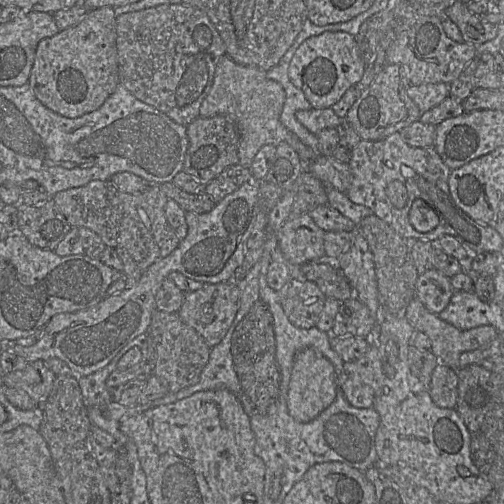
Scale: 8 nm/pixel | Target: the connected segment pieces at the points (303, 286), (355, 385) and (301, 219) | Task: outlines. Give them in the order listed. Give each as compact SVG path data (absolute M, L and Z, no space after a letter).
M291 278L278 292L284 313L294 326L316 326L327 297L314 282Z
M373 342L362 357L344 362L338 374L338 390L351 406L359 409L371 408L380 386L381 375L380 354Z
M309 214L289 218L277 233L278 248L290 266L326 260L324 234Z

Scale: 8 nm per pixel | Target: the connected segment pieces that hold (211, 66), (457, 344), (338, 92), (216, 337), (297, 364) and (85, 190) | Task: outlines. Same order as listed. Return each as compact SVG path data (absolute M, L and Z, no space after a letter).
M184 3L162 4L119 14L116 30L120 83L135 97L159 109L178 124L188 126L198 118L200 106L211 90L217 66L226 55L225 43L208 15Z
M414 298L407 305L403 315L414 328L415 332L422 332L428 336L431 342L430 351L437 357L439 362L457 370L462 353L481 348L499 336L498 331L490 325L479 326L469 330L460 330L440 319L437 314L429 312L417 298Z
M327 31L307 38L296 50L288 75L306 95L313 108L331 108L362 78L365 64L355 37L344 31Z
M235 279L217 284L207 284L204 288L184 294L182 306L177 312L187 325L195 329L213 348L221 342L233 323L241 305L241 292Z
M305 348L297 352L287 390L286 405L289 415L298 422L310 422L334 401L336 395L337 378L331 362L313 348Z
M94 180L57 192L52 199L72 227L92 230L107 247L125 248L141 272L161 257L160 241L168 225L164 211L168 197L160 185L151 184L141 193L130 194L120 191L110 180Z

